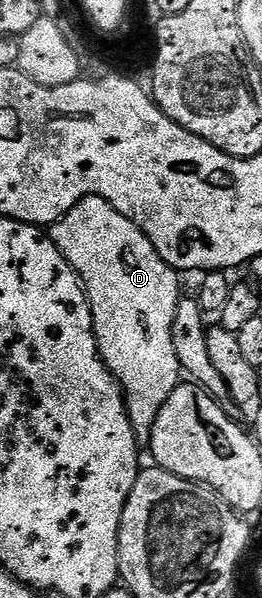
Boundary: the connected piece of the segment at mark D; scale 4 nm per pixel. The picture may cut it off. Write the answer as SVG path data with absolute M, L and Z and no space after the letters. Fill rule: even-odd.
M83 197L62 220L51 225L50 236L81 279L92 308L92 326L96 332L100 357L120 382L137 443L141 447L147 446L152 439L154 419L158 419L158 411L162 411L162 403L166 403L166 399L170 399L172 392L182 383L182 370L178 355L174 355L172 334L174 311L178 311L182 296L181 274L160 258L148 236L137 225L130 223L126 215L119 213L101 197Z

